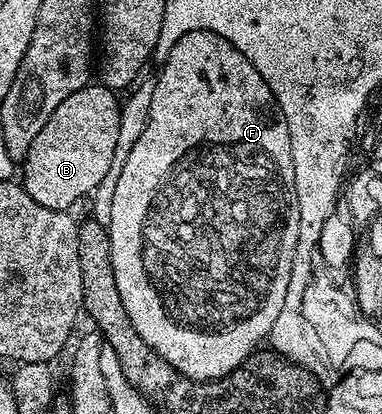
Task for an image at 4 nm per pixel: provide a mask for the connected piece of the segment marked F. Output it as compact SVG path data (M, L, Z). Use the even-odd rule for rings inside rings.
M207 29L188 31L183 37L176 39L172 51L168 51L168 55L161 65L162 70L156 73L155 91L152 96L151 111L148 113L147 126L144 127L144 131L140 132L139 139L133 144L132 151L129 152L128 159L124 162L124 169L120 174L120 179L117 180L116 195L113 196L112 217L108 226L110 250L112 251L112 271L116 275L116 291L120 291L124 311L128 311L128 319L132 319L132 327L136 327L136 335L140 335L140 339L144 339L144 343L148 343L148 347L155 349L161 357L168 359L168 363L172 363L172 367L176 367L176 371L188 375L194 381L216 381L220 377L227 377L236 367L240 367L240 363L248 360L261 346L258 344L261 341L263 344L269 338L272 323L276 323L276 314L280 311L280 307L284 307L284 295L288 292L288 279L292 275L292 255L296 251L296 239L298 238L298 204L296 203L296 179L292 167L292 143L288 135L288 123L280 111L277 99L274 98L274 92L268 87L268 83L264 83L264 79L260 79L260 71L256 71L256 67L252 67L252 63L248 59L244 59L244 55L240 55L240 51L236 51L236 47L232 47L232 43L228 43L228 39Z

